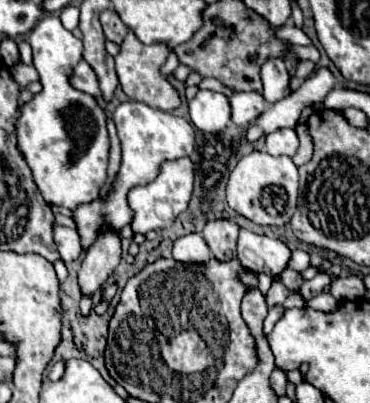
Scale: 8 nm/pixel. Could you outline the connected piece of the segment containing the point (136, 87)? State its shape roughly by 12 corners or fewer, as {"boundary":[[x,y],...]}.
{"boundary":[[126,34],[116,72],[130,100],[166,110],[178,92],[160,76],[170,48]]}

